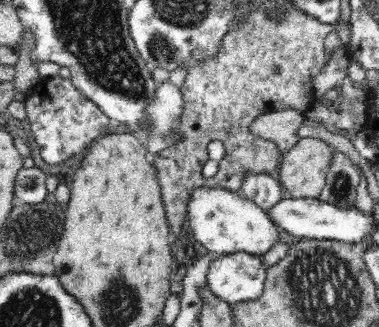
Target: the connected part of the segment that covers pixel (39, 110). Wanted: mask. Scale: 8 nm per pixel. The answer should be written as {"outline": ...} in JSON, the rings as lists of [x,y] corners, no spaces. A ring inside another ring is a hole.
{"outline":[[[59,75],[54,78],[43,78],[27,94],[25,112],[25,124],[30,126],[34,134],[40,155],[46,162],[55,165],[89,145],[96,135],[102,134],[102,127],[108,129],[110,120],[96,104],[80,94],[69,79],[62,79]]]}

